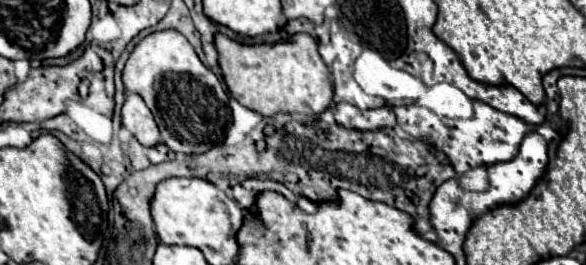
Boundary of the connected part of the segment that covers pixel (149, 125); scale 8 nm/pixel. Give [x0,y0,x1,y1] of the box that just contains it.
[122,95,160,147]

